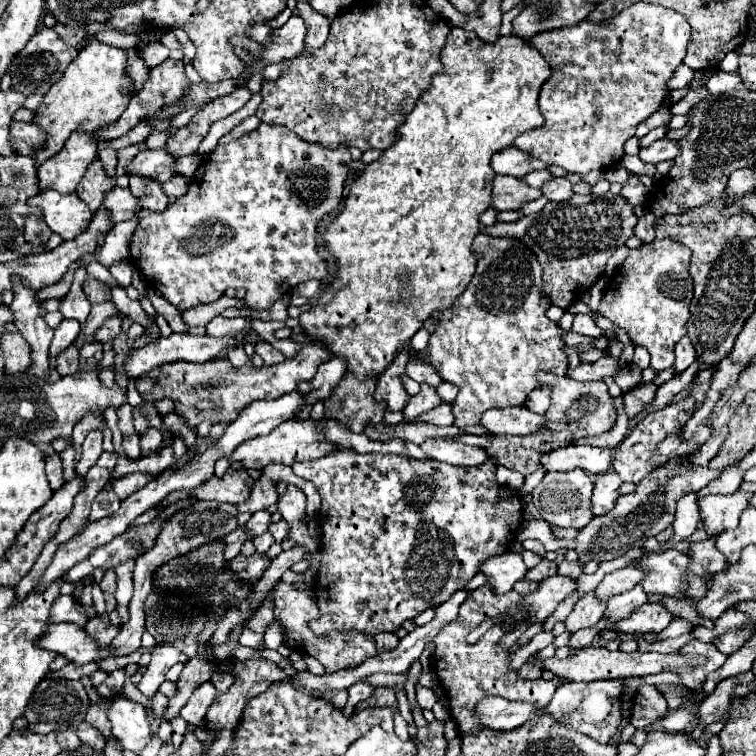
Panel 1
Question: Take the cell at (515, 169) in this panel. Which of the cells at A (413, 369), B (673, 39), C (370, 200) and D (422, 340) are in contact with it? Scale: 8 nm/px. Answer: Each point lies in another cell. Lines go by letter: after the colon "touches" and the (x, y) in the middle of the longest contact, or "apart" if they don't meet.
A: apart
B: touches (529, 154)
C: touches (495, 153)
D: apart

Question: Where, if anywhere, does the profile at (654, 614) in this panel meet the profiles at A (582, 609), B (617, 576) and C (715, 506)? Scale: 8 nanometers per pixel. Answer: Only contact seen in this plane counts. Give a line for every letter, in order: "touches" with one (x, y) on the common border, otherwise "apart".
A: apart
B: apart
C: apart

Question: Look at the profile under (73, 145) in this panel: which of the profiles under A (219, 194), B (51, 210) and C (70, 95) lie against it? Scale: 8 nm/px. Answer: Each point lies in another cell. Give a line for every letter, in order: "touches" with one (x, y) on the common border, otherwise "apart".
A: apart
B: touches (57, 191)
C: touches (64, 144)

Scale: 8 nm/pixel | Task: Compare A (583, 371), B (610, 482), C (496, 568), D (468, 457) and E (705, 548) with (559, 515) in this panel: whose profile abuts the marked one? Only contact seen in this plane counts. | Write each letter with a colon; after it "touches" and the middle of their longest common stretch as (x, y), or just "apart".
A: apart
B: touches (590, 500)
C: apart
D: apart
E: apart

